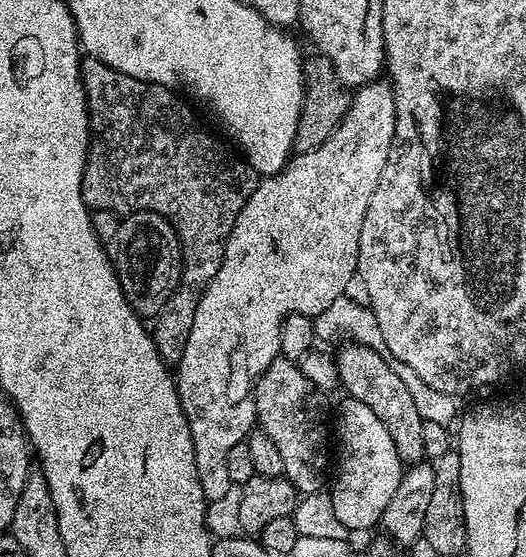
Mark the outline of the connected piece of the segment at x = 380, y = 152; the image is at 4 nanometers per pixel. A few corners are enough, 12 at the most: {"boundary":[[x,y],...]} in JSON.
{"boundary":[[371,81],[248,197],[176,364],[207,500],[290,314],[355,282],[396,129]]}

